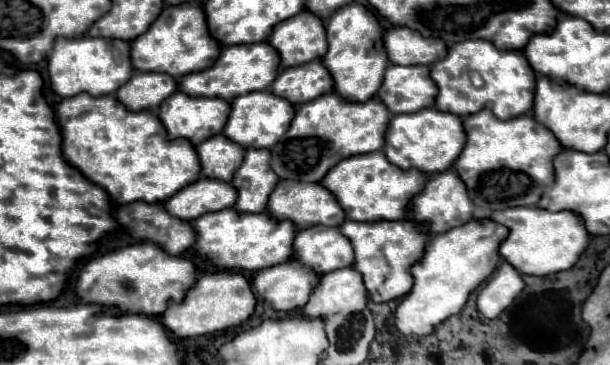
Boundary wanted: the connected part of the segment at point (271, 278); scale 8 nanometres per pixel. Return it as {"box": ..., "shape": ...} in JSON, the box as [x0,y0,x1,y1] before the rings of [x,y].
{"box":[252,261,316,311],"shape":[[[286,261],[258,271],[252,277],[252,291],[274,311],[296,311],[308,301],[316,283],[314,271],[304,271],[300,263]]]}

